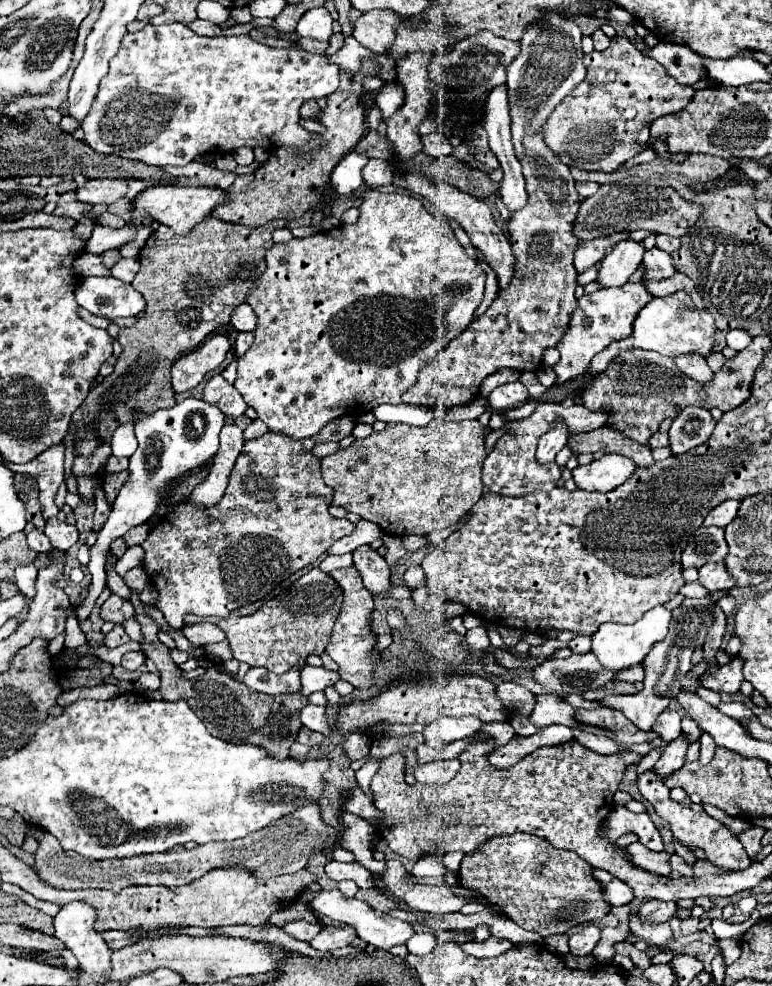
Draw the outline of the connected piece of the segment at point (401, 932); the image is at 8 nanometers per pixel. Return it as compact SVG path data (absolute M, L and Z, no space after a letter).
M321 889L315 893L315 897L311 899L311 907L317 911L317 913L323 913L327 915L329 919L335 919L335 921L341 921L341 923L347 923L351 925L357 935L373 945L375 949L389 949L393 945L401 945L401 943L407 943L407 939L415 933L413 931L413 925L411 923L405 923L401 919L395 919L387 913L381 913L381 911L375 911L373 907L369 907L365 901L357 901L357 899L349 899L345 897L339 889Z

